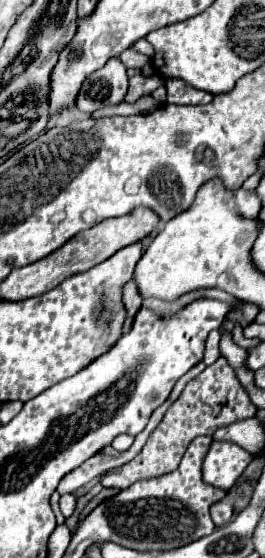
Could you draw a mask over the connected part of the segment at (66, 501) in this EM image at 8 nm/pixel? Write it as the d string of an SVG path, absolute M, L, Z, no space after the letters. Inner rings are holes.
M62 495L60 497L60 509L62 509L62 515L68 519L76 509L76 497L74 495Z

